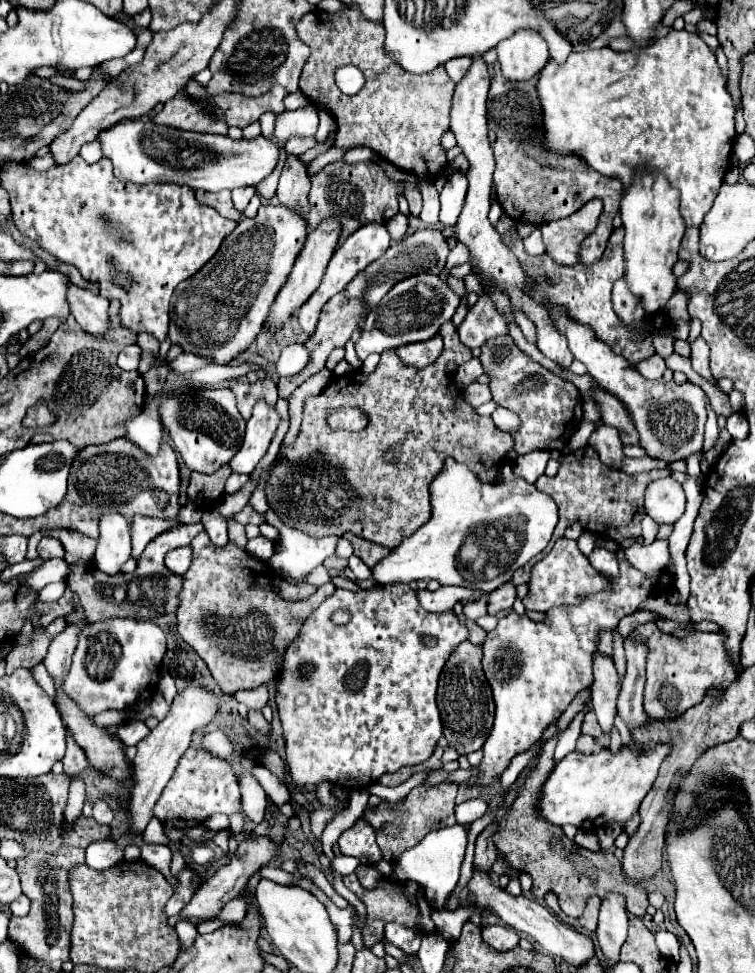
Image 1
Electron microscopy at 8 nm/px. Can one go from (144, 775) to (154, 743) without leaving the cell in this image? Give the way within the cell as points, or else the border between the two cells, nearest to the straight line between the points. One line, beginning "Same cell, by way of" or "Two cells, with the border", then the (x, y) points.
Same cell, by way of (145, 759)

